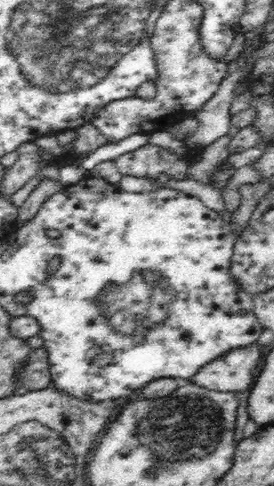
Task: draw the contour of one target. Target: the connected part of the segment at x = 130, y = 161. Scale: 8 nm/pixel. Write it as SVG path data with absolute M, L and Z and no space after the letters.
M146 144L134 151L130 151L120 155L114 159L118 170L123 176L133 176L142 178L157 178L161 173L167 173L173 180L187 179L187 169L195 164L194 157L202 155L204 151L203 147L191 147L185 156L178 158L175 154L172 154L167 148L159 147L153 144Z

